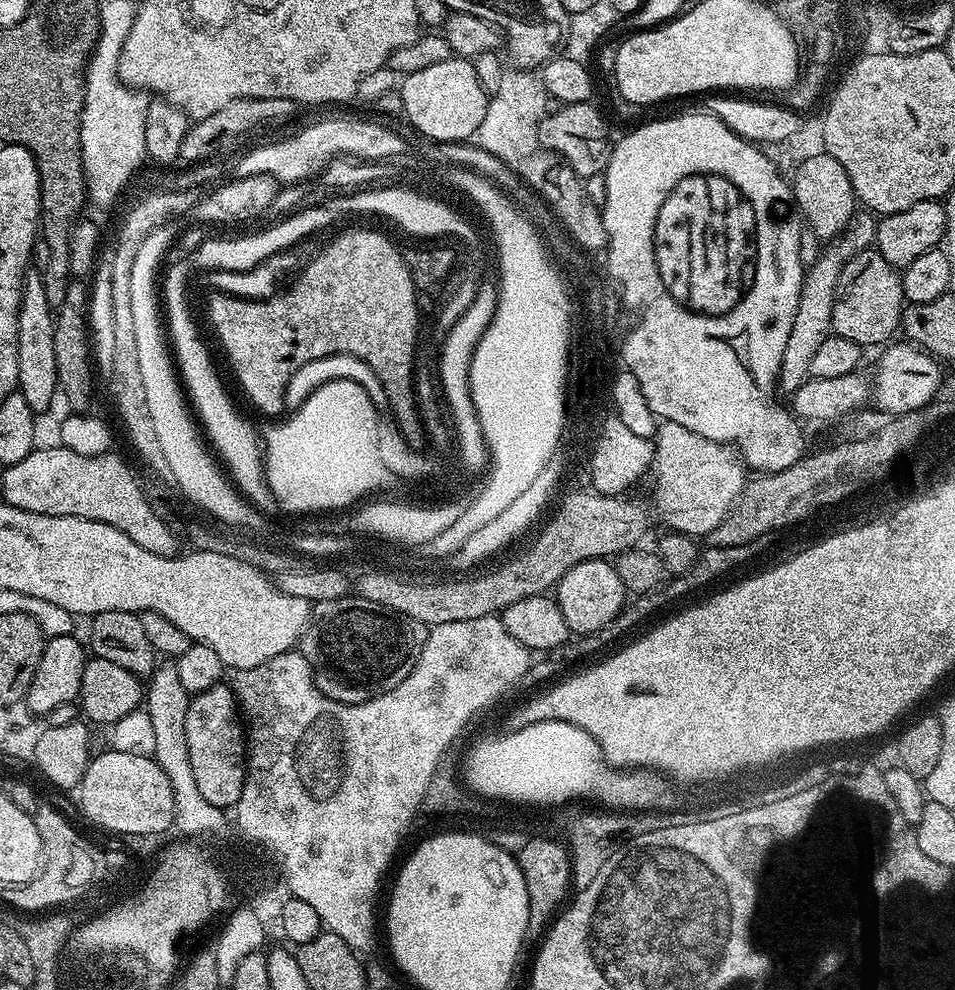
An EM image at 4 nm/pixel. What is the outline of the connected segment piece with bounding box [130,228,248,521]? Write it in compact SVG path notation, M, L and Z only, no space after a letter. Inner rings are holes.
M160 228L144 240L140 256L136 256L135 271L130 277L130 314L134 316L135 344L138 346L140 368L143 369L146 406L150 406L150 419L154 421L154 434L162 446L168 464L184 484L184 491L192 499L200 501L204 507L225 517L227 520L248 520L248 508L244 508L245 497L234 487L233 481L222 471L214 459L197 421L193 409L186 399L178 369L166 339L166 324L162 319L162 300L158 295L158 276L156 271L168 252L168 247L178 240L178 228ZM212 458L214 461L212 461ZM221 470L221 473L220 473Z

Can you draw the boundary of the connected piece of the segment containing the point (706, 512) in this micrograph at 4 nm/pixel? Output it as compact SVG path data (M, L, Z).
M669 420L657 423L654 437L656 489L652 500L665 529L693 538L707 537L725 518L746 487L743 459L727 444L716 444L686 426Z

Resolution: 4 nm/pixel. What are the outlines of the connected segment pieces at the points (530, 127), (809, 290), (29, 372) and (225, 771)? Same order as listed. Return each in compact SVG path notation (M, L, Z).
M507 69L498 90L489 95L486 114L482 114L482 122L478 122L478 130L474 130L470 140L482 150L494 154L494 158L502 158L502 162L506 162L511 172L521 177L525 164L532 160L538 150L534 137L545 117L543 111L549 94L541 86L539 79L523 71L514 70Z
M867 210L857 211L847 228L821 251L813 265L806 268L798 310L794 314L794 326L790 326L790 338L786 338L786 350L782 350L782 366L778 381L781 393L794 393L803 386L805 380L809 379L815 352L822 346L822 342L826 342L828 336L833 335L834 294L838 286L838 278L842 278L844 263L854 258L854 254L875 245L876 221L877 217L873 213Z
M29 271L24 278L24 289L20 295L18 310L18 391L33 414L41 414L52 404L52 399L58 396L58 366L54 358L54 309L46 299L44 277L39 271Z
M221 682L210 690L197 692L189 699L186 710L186 747L190 749L190 766L194 769L194 782L210 806L231 809L242 798L246 771L246 728L238 711L236 694L227 683Z

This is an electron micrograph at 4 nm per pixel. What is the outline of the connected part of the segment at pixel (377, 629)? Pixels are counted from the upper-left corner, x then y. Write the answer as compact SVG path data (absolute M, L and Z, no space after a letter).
M345 598L343 600L327 600L315 605L310 612L311 623L304 635L300 637L298 651L310 662L312 677L328 698L334 698L343 704L357 704L386 694L386 690L394 690L410 670L418 662L418 654L422 654L422 646L426 642L429 629L414 618L406 618L403 613L389 608L377 608L368 600Z

